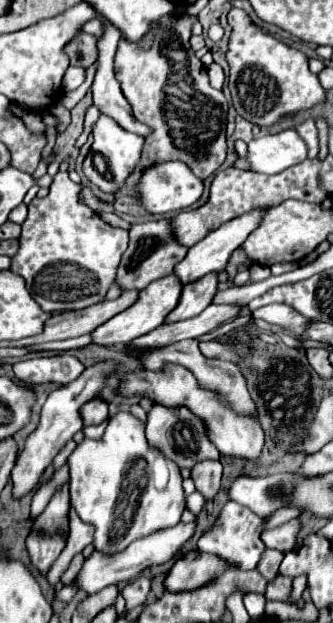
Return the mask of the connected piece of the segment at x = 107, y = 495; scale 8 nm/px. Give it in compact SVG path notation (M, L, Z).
M119 411L109 419L105 435L97 441L83 439L75 447L75 451L67 459L71 481L71 505L79 513L79 517L87 523L95 525L95 549L105 553L123 551L131 541L145 537L157 529L173 527L181 521L181 513L185 511L185 491L183 491L183 477L171 459L167 459L159 449L151 447L145 437L145 423L139 421L135 415L127 411Z

